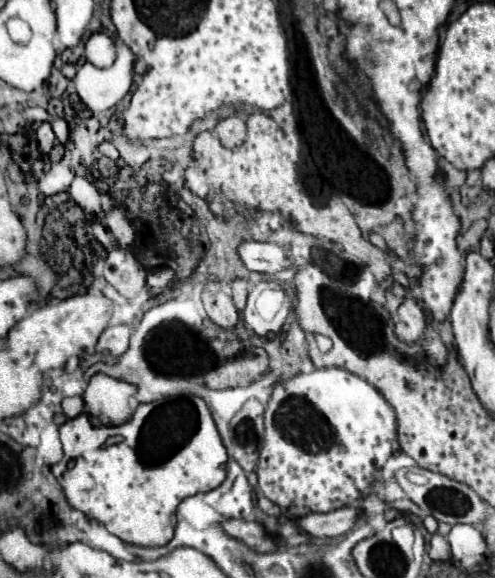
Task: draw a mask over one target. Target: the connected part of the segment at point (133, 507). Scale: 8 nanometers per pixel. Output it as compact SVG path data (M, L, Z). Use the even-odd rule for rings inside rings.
M200 397L140 403L132 419L120 427L92 429L88 415L82 413L68 419L60 433L64 457L52 473L64 487L68 503L134 545L166 545L174 535L178 503L200 491L216 489L226 479L226 447ZM110 437L122 437L122 441L110 445Z

